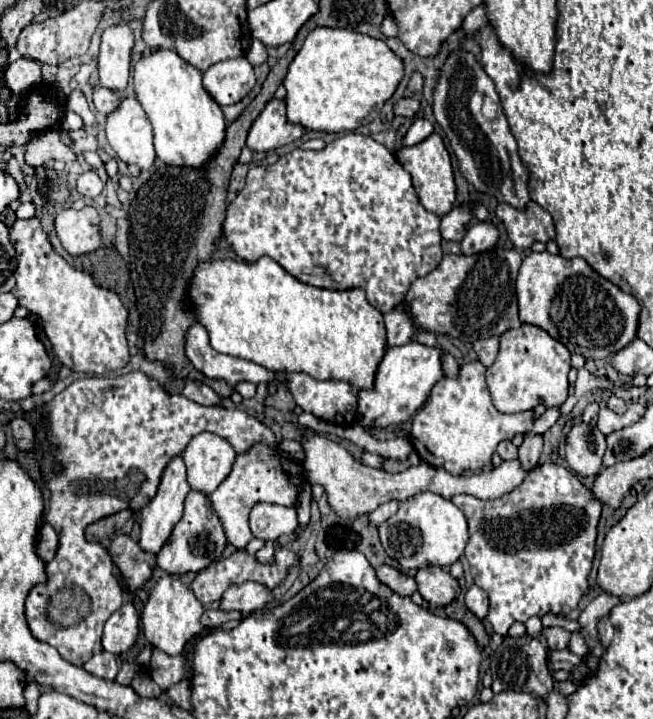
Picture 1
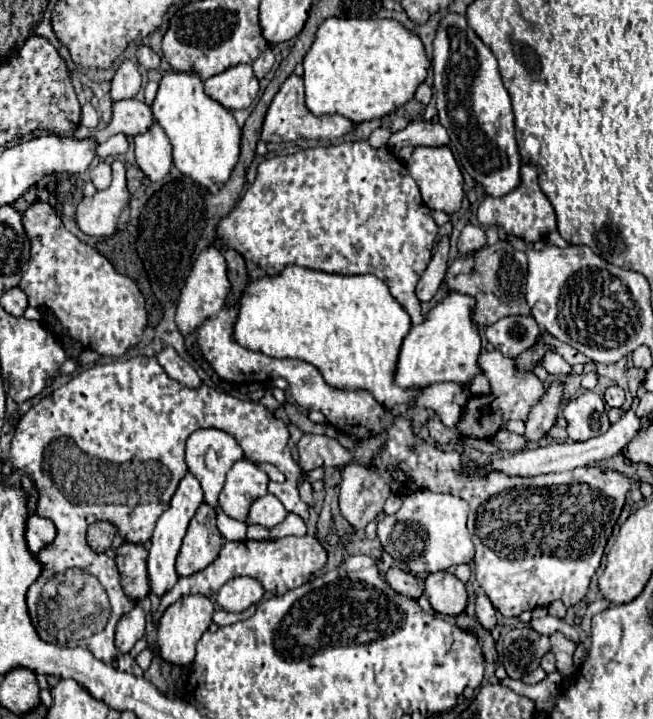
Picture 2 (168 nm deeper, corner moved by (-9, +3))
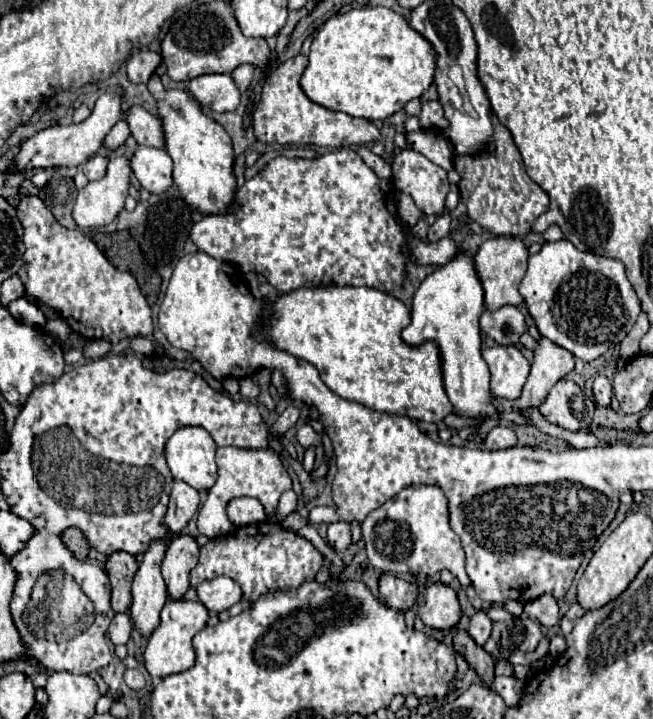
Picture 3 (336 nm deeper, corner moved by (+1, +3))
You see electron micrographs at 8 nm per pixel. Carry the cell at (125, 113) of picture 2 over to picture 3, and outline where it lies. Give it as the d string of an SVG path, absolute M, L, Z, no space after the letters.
M132 106L124 114L124 120L128 122L130 132L138 144L164 148L164 138L160 136L160 120L146 112L142 106Z

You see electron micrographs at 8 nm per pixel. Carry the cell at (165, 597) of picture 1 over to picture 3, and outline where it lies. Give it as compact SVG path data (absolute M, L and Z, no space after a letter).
M168 600L166 606L162 608L160 614L160 624L158 628L150 634L146 650L144 650L144 666L150 672L150 676L170 676L184 672L192 668L194 664L194 648L192 648L192 638L196 632L200 632L206 626L208 620L208 610L202 602L198 600Z

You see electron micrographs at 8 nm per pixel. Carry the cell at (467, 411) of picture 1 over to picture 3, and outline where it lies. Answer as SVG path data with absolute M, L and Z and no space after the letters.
M492 346L482 352L490 372L490 392L502 392L502 398L518 398L530 374L530 364L518 348Z

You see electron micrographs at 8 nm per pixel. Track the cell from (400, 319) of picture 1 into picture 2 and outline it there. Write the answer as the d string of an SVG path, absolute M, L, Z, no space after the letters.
M442 236L438 240L438 246L434 250L434 256L432 256L426 272L422 274L422 278L416 286L416 294L418 294L420 302L432 300L432 296L436 294L440 282L444 280L446 266L448 266L448 248L450 248L450 236Z

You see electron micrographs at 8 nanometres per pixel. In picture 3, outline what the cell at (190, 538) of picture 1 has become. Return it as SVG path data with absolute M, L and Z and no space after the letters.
M178 534L172 538L162 562L162 576L172 600L180 600L186 594L190 584L188 574L196 566L198 554L200 546L194 536Z

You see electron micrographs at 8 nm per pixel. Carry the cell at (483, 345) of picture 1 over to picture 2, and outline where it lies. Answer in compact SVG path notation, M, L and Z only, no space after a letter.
M504 316L486 328L486 338L506 356L516 358L532 348L538 340L540 328L532 316Z

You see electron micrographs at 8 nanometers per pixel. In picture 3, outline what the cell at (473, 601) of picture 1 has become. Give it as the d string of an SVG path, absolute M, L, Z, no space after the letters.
M478 610L478 612L470 618L468 634L474 638L476 644L484 646L484 642L486 642L488 636L490 636L490 630L492 630L492 620L490 620L482 610Z

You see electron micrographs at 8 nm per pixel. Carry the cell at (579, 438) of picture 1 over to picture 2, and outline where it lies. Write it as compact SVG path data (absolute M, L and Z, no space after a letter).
M590 392L580 394L574 400L570 400L562 410L564 420L568 422L566 432L572 440L584 442L588 438L594 438L610 428L608 414L604 410L604 398Z

